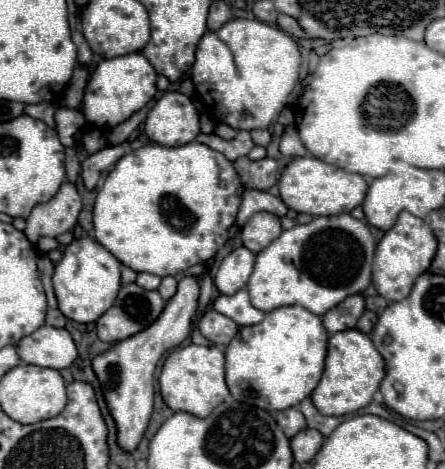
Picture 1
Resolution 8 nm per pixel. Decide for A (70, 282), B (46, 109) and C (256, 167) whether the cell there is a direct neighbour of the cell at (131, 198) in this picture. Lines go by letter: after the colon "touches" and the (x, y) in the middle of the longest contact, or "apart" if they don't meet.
A: touches (107, 250)
B: apart
C: touches (238, 175)

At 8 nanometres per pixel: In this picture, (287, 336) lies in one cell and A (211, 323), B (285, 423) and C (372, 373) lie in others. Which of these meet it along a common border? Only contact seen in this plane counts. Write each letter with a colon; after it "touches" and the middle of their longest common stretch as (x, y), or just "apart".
A: touches (233, 338)
B: touches (286, 409)
C: touches (323, 366)

